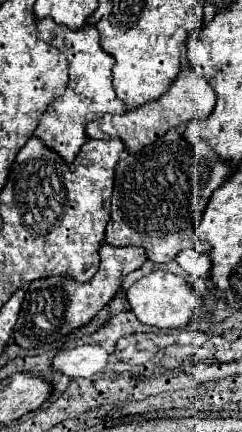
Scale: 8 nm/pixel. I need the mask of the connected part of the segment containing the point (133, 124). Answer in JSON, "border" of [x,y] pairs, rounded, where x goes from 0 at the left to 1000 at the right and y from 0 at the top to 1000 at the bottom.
{"border":[[[773,150],[740,169],[740,178],[707,192],[690,220],[674,220],[591,248],[517,257],[508,266],[426,266],[401,280],[376,280],[360,289],[360,317],[426,322],[426,326],[483,317],[508,326],[508,336],[533,354],[574,354],[599,336],[640,331],[698,299],[781,285],[781,280],[831,280],[831,275],[864,271],[864,262],[880,257],[880,243],[888,243],[888,215],[880,215],[872,197],[839,178],[822,178],[822,169],[789,150]]]}

